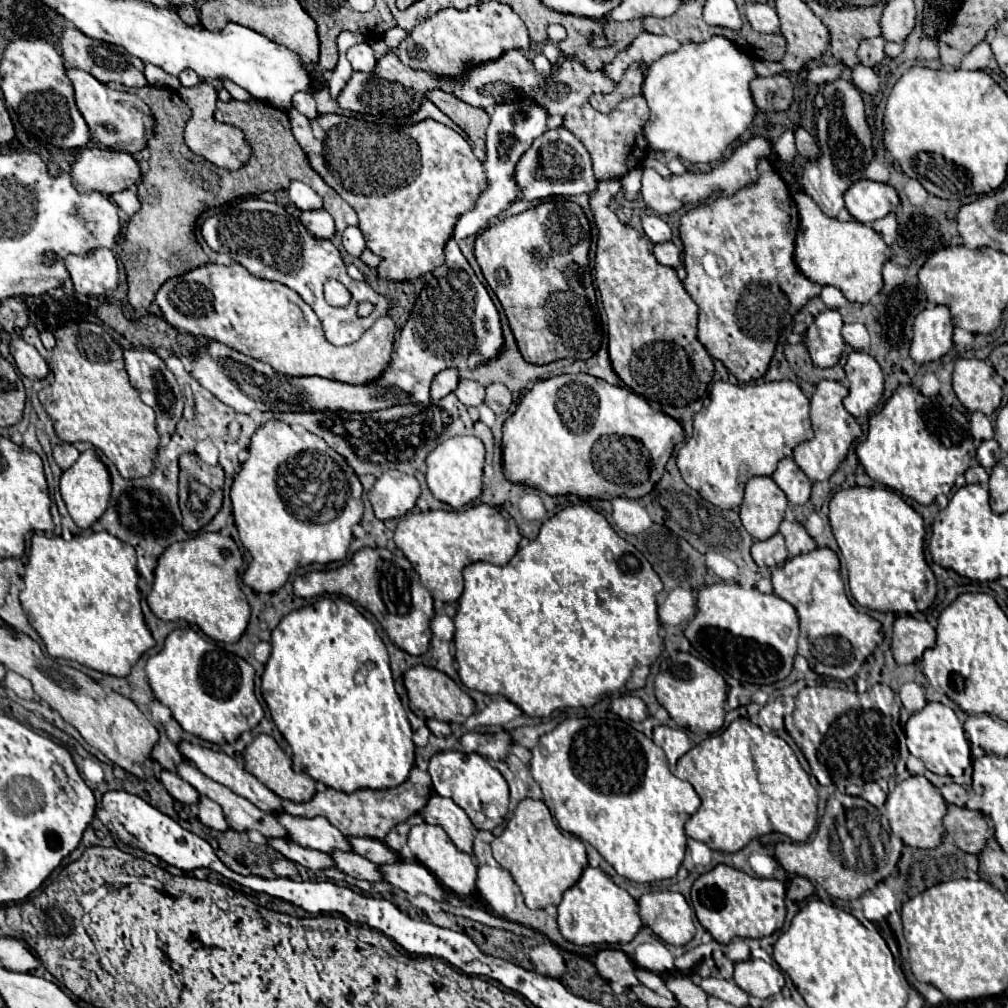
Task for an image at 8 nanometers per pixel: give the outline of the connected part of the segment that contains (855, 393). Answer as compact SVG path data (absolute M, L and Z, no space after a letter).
M853 351L843 369L849 387L849 395L843 399L845 409L853 417L867 415L883 395L883 373L879 363L863 351Z

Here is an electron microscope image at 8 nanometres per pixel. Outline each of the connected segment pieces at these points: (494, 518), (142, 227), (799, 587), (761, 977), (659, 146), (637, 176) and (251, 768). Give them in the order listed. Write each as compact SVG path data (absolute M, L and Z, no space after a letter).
M481 503L461 511L439 509L425 513L407 513L399 519L393 541L411 561L421 583L429 589L433 599L455 603L463 593L463 567L475 561L507 565L519 549L521 535L517 531L515 519L507 511Z
M110 83L109 86L118 91L139 95L147 103L155 119L155 127L153 127L155 135L153 139L149 139L147 145L151 153L149 171L143 175L141 183L137 185L139 187L137 197L141 201L141 209L127 223L125 237L121 243L121 255L119 255L129 283L127 297L135 309L147 309L155 299L157 289L167 279L183 275L191 269L209 263L207 255L203 253L201 245L195 239L195 221L205 209L223 205L233 197L289 189L289 183L295 179L311 185L311 189L315 189L323 197L325 209L333 215L337 231L343 231L349 225L357 225L355 211L311 169L307 155L303 153L303 149L299 147L299 143L291 133L289 117L285 111L279 111L259 99L253 99L249 103L241 103L235 99L225 103L218 99L215 119L241 129L251 145L249 161L237 171L225 171L221 167L215 167L207 159L193 155L185 145L183 129L191 115L189 113L191 109L187 109L187 105L181 101L177 91L157 89L153 85L141 89L114 83Z
M819 547L811 553L797 555L783 567L775 569L771 579L775 593L789 601L801 619L797 653L809 661L809 667L819 675L829 675L835 679L849 679L857 675L863 661L883 639L881 623L871 615L857 611L849 603L835 551Z
M749 959L735 963L733 983L751 997L767 999L771 995L781 993L785 979L783 973L775 969L771 963L765 963L761 959Z
M713 37L705 43L683 43L677 51L657 59L641 87L649 105L649 121L643 125L649 149L673 153L693 165L721 159L725 149L755 119L757 107L749 91L751 79L755 79L755 69L749 57L727 37Z
M641 167L631 169L625 177L621 177L621 187L625 189L625 197L627 199L635 199L639 189L641 189Z
M259 735L253 739L253 743L243 751L245 757L245 769L257 777L269 791L273 791L277 797L293 801L293 803L307 803L315 795L315 781L307 777L305 773L295 773L291 769L291 759L285 755L285 751L275 743L269 735Z

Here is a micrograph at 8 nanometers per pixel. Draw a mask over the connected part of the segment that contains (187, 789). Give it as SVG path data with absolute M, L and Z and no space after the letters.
M161 771L157 779L159 779L161 785L167 789L167 793L169 793L175 801L179 801L179 803L183 803L183 805L195 805L195 801L199 799L199 793L197 793L189 783L185 783L179 775L175 775L173 771Z

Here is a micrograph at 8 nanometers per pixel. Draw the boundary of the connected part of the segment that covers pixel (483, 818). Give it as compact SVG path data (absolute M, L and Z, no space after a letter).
M459 751L435 753L429 759L429 775L435 793L443 797L451 797L469 815L471 823L477 829L491 831L503 821L509 805L509 787L503 775L495 767L491 767L489 761L483 759L481 755L459 753Z

